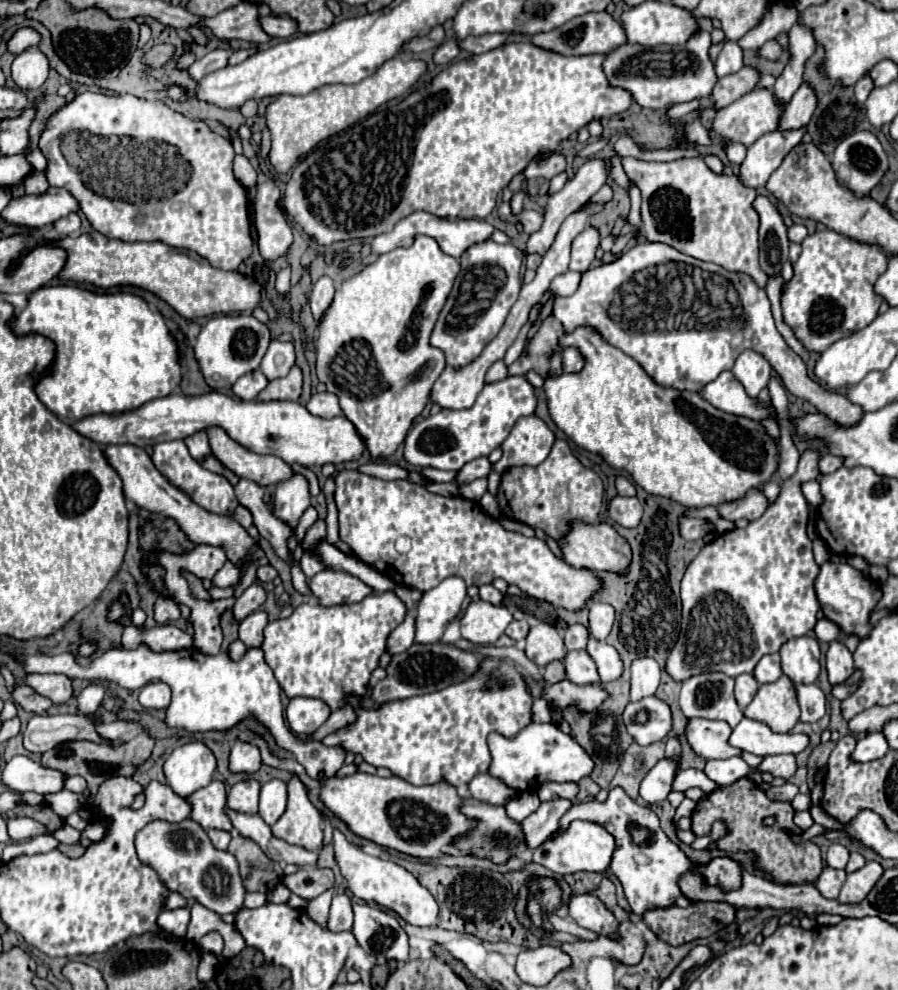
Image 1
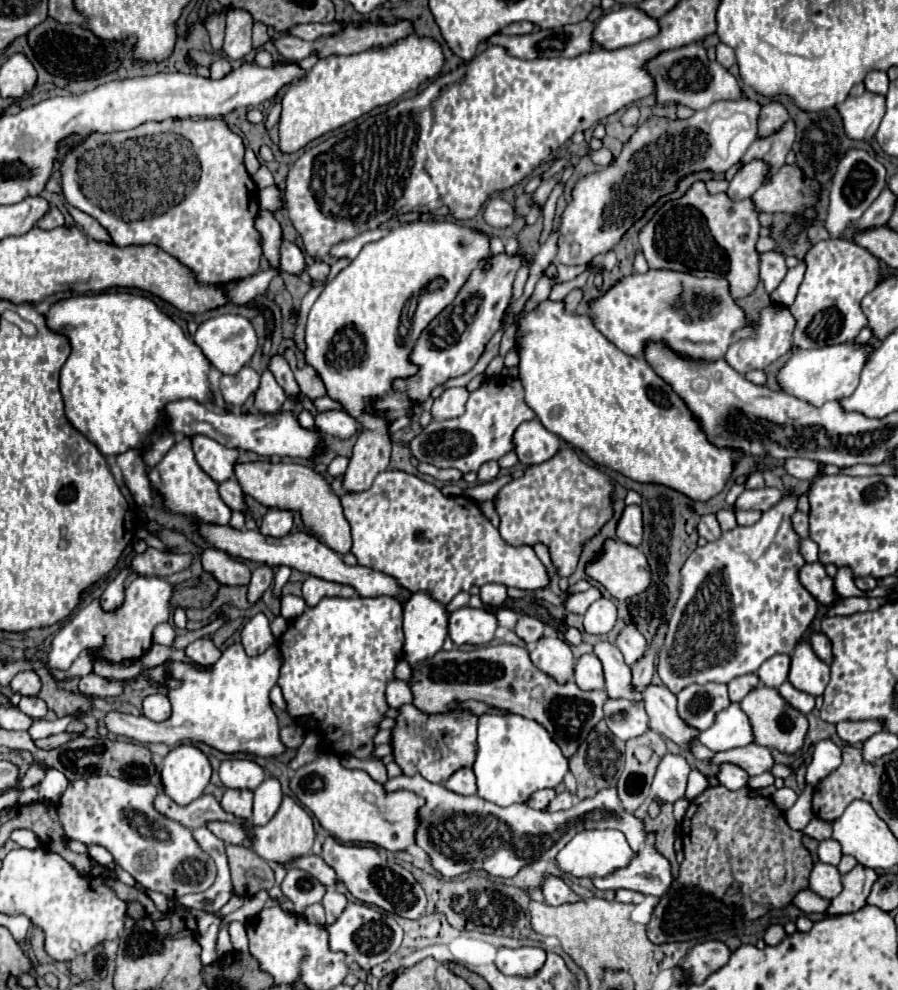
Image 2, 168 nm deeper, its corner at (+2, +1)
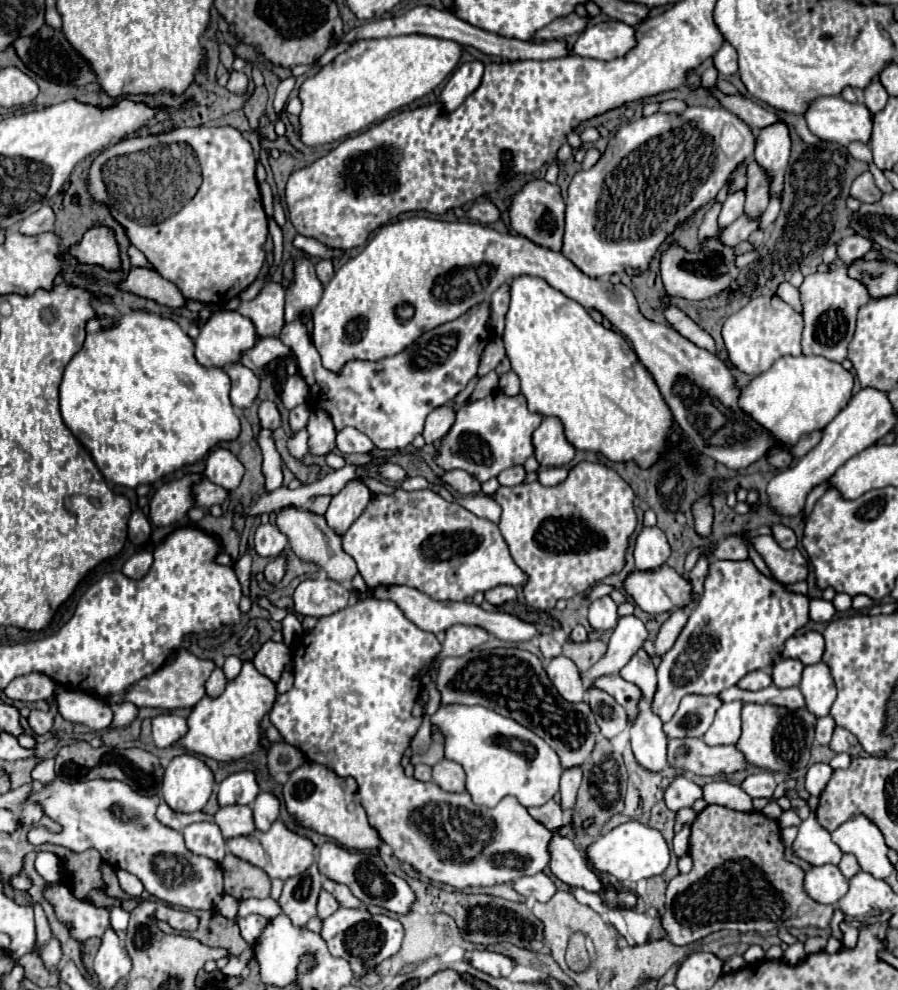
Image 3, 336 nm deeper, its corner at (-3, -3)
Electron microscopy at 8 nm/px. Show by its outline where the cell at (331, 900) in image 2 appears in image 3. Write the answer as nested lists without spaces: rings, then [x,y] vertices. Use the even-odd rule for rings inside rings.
[[[321,890],[319,902],[317,902],[317,916],[319,916],[319,918],[327,918],[327,916],[331,916],[337,908],[339,908],[339,902],[337,902],[327,890]]]

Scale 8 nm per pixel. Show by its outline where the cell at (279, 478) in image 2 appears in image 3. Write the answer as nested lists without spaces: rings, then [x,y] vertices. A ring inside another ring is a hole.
[[[289,506],[289,508],[279,510],[277,526],[287,536],[289,544],[291,544],[291,550],[299,556],[299,560],[311,562],[311,564],[323,568],[331,580],[335,580],[335,582],[349,582],[357,574],[357,564],[341,548],[341,536],[337,536],[327,526],[323,516],[317,516],[317,514],[311,514],[307,510],[299,510],[295,506]]]

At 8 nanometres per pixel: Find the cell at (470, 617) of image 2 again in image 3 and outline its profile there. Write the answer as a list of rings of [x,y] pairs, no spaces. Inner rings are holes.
[[[455,624],[445,632],[445,642],[441,650],[441,658],[445,656],[463,656],[471,648],[487,642],[489,634],[483,628],[477,626],[465,626],[465,624]]]

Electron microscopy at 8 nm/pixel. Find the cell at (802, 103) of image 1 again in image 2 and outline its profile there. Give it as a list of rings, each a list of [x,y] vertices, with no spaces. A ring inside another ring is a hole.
[[[788,120],[788,122],[784,122],[784,126],[776,134],[770,134],[770,136],[764,136],[764,138],[756,138],[752,142],[752,146],[746,150],[742,162],[750,162],[754,158],[762,158],[762,160],[766,160],[772,166],[770,174],[774,174],[784,164],[784,158],[786,158],[788,150],[792,148],[794,138],[796,138],[796,124],[792,120]]]

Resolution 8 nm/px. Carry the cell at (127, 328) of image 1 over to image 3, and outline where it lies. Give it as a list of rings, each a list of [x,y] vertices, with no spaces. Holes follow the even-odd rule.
[[[137,310],[137,312],[125,314],[119,320],[115,320],[111,316],[99,316],[99,318],[89,320],[87,340],[85,340],[83,352],[77,352],[73,356],[73,360],[69,362],[69,366],[65,368],[65,374],[63,374],[63,382],[61,382],[61,416],[63,416],[65,424],[71,428],[71,432],[77,436],[77,440],[91,452],[95,464],[99,466],[101,474],[109,482],[119,484],[119,486],[127,486],[127,488],[137,488],[141,484],[153,484],[153,482],[165,478],[167,474],[173,474],[175,470],[179,470],[183,466],[197,464],[197,462],[205,460],[215,444],[231,442],[239,436],[241,422],[239,422],[239,418],[233,410],[233,404],[229,400],[229,390],[231,390],[231,380],[229,380],[227,372],[223,368],[205,368],[205,366],[201,366],[193,356],[193,340],[179,328],[177,322],[161,318],[157,314]]]

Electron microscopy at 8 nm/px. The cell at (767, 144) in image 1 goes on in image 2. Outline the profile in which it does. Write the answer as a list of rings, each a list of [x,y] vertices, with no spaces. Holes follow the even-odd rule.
[[[746,162],[740,168],[740,172],[730,180],[728,196],[732,200],[750,198],[764,184],[766,176],[768,176],[768,166],[764,166],[764,162]]]

